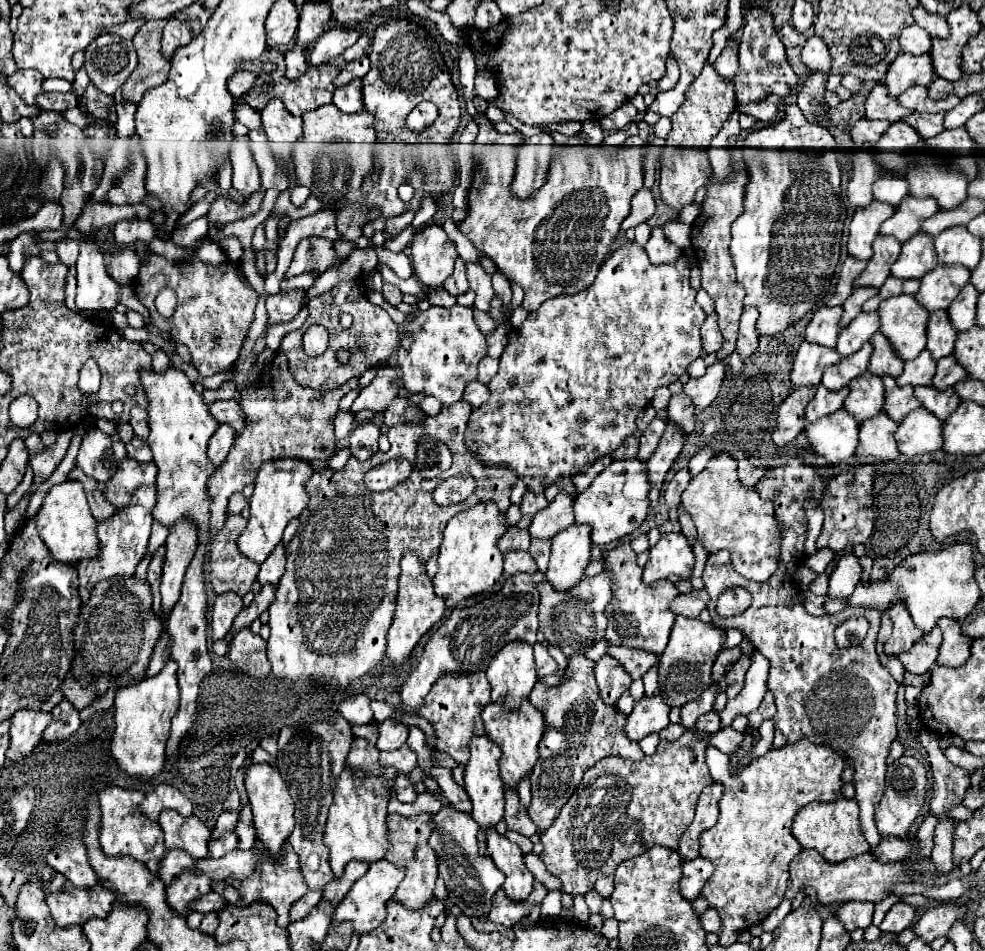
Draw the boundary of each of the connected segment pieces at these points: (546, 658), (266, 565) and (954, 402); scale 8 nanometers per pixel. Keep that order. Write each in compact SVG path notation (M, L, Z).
M536 642L534 644L534 658L536 658L536 666L538 666L538 676L550 676L556 674L558 664L554 662L554 658L548 654L546 646Z
M280 542L274 548L274 552L270 554L270 558L260 564L260 572L258 572L260 584L272 582L276 586L278 580L280 580L280 576L284 574L284 562L286 562L286 550L284 550L284 544Z
M916 386L914 392L920 398L922 406L928 408L932 414L936 414L940 420L946 420L960 404L960 398L956 398L954 388L952 390L932 390L930 386Z

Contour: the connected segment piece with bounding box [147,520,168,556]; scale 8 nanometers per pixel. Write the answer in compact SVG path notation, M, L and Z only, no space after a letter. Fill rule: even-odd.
M154 520L154 524L152 524L152 534L150 534L150 542L148 542L147 547L148 556L152 556L152 554L156 552L156 548L164 544L166 536L168 536L168 528L166 528L166 526L160 526L160 522Z

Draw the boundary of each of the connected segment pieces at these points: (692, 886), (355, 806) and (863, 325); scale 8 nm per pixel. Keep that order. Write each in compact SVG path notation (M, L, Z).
M694 858L694 860L688 860L682 864L684 868L684 874L682 874L682 880L680 880L680 888L682 888L682 896L686 900L694 900L702 886L706 884L706 880L712 876L714 872L714 866L712 862L708 862L706 858Z
M348 768L336 778L334 802L328 812L324 830L324 844L330 848L330 866L336 878L344 874L350 860L376 862L388 852L388 826L386 826L386 804L390 800L390 786L382 778L354 774Z
M860 312L842 332L836 344L836 350L840 352L840 356L850 356L856 350L860 350L860 346L870 340L870 336L874 332L880 330L880 316L878 312Z

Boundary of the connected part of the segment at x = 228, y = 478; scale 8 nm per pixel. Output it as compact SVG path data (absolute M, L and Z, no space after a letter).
M278 352L272 366L262 374L260 388L252 388L242 394L240 406L246 416L246 428L236 438L224 464L218 466L212 478L208 480L208 492L212 494L214 500L210 508L212 534L216 534L224 526L228 498L234 492L242 492L246 484L252 484L264 462L278 458L300 458L310 464L320 464L326 462L330 456L334 456L336 438L332 422L338 412L338 402L346 392L358 388L358 382L360 378L350 378L344 386L328 390L324 394L316 394L316 390L304 390L304 386L296 386L296 380L288 370L284 354Z

